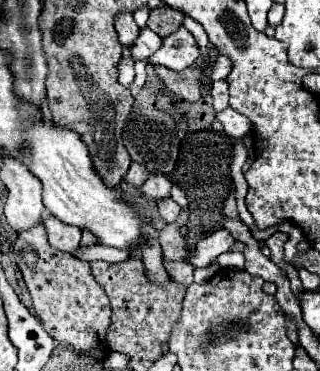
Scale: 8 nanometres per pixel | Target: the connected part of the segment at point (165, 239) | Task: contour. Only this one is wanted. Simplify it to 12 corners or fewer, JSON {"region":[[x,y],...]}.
{"region":[[182,211],[166,225],[158,239],[168,261],[182,261],[188,245],[180,228],[189,221]]}

